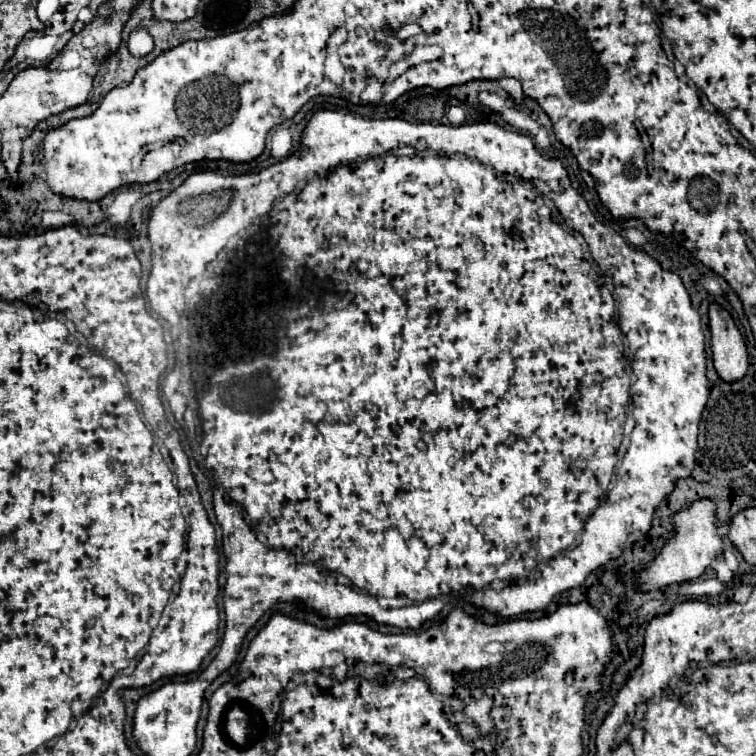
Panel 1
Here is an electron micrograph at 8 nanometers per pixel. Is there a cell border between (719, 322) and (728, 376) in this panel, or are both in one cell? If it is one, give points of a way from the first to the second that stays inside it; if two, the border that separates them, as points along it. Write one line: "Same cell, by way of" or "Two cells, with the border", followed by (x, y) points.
Same cell, by way of (728, 344), (731, 365)

